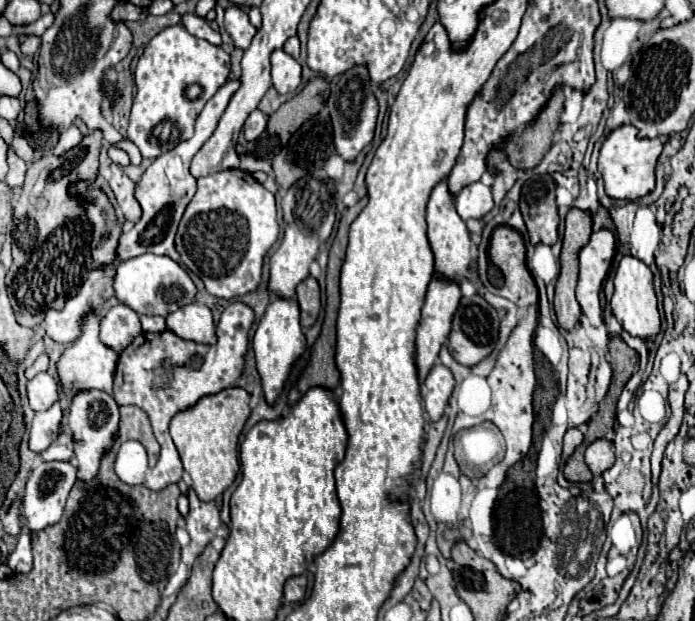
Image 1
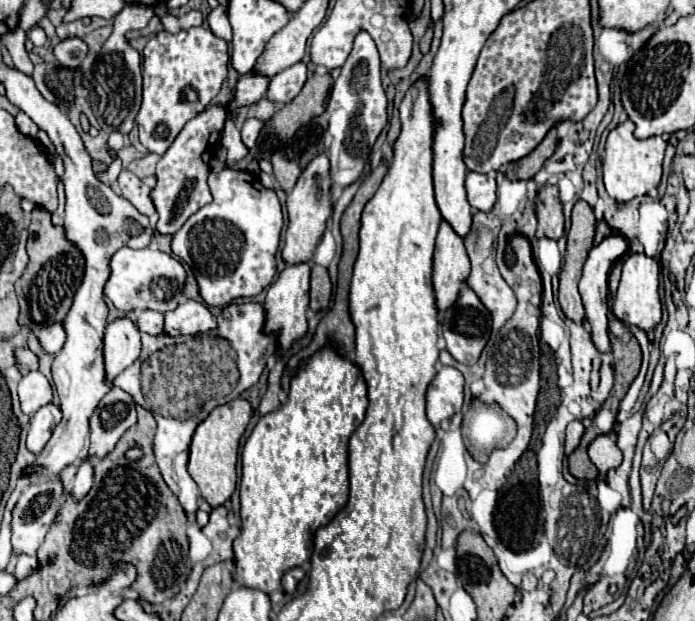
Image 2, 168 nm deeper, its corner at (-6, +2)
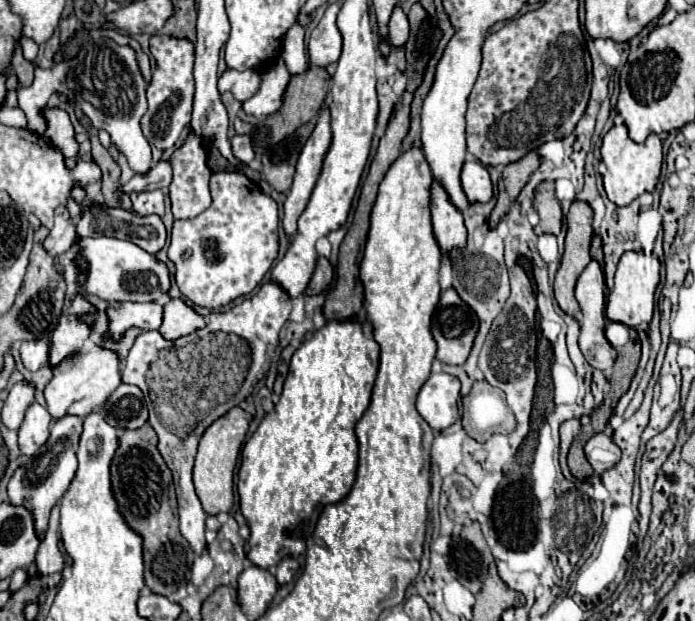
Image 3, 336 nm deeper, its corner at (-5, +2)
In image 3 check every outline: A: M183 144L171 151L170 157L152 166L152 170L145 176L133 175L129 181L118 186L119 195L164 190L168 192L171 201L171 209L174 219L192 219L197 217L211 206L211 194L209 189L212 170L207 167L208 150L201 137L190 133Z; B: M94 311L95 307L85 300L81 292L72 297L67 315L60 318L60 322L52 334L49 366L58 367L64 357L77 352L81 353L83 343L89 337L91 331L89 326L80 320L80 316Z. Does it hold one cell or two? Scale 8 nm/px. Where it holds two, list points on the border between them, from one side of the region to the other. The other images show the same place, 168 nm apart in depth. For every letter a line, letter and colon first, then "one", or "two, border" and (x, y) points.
A: two, border (168, 158), (172, 169), (172, 177), (167, 191)
B: one

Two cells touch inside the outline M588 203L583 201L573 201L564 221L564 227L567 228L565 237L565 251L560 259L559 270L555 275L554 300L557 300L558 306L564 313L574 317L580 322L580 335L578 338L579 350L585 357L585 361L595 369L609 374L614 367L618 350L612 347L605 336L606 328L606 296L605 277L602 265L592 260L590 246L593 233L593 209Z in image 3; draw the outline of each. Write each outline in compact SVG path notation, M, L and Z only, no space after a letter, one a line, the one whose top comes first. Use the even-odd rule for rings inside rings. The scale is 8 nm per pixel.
M573 201L564 221L564 227L567 228L565 237L565 251L563 251L560 259L559 270L555 275L555 282L552 285L554 287L554 300L557 300L558 306L564 313L574 317L577 322L582 321L582 311L579 302L575 298L575 286L577 284L577 278L583 272L583 269L589 265L592 261L590 254L590 246L592 243L593 233L593 209L589 207L588 203L583 201Z
M592 260L579 278L577 278L577 284L575 286L575 298L579 302L582 311L582 321L580 321L580 335L578 338L579 350L581 354L585 357L585 361L595 369L600 369L601 372L609 374L614 367L616 357L618 356L618 350L612 347L611 343L607 340L605 336L606 328L606 296L607 289L605 287L605 277L602 265L597 263L597 261Z

